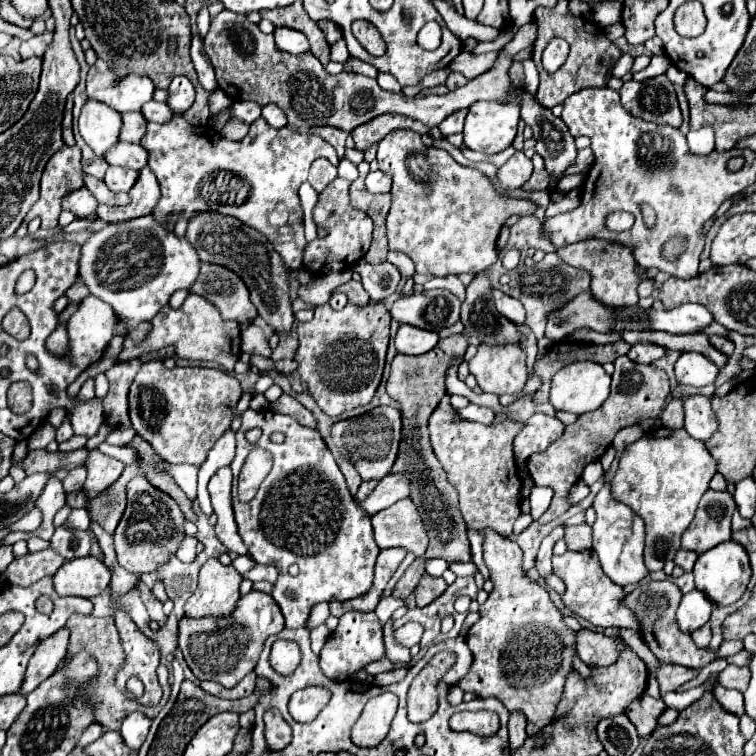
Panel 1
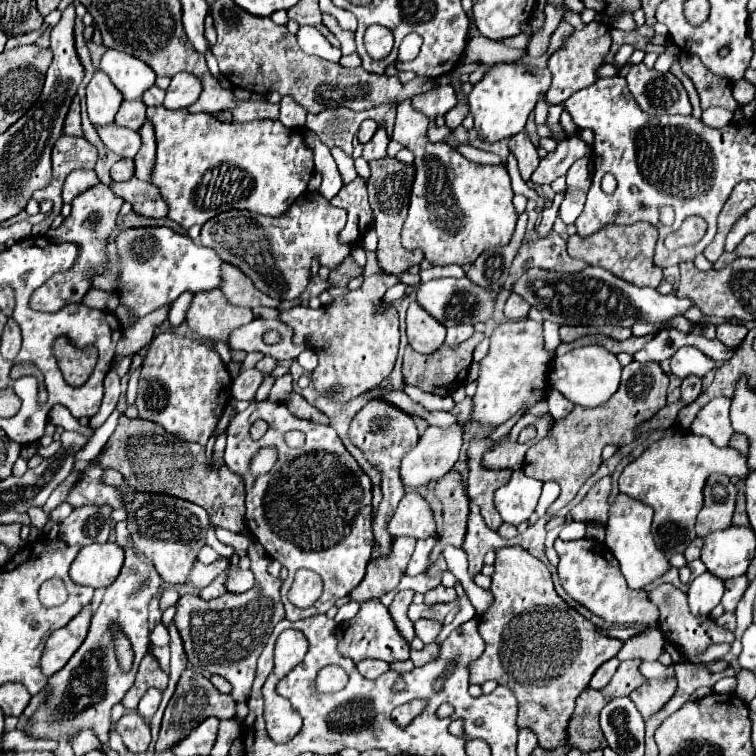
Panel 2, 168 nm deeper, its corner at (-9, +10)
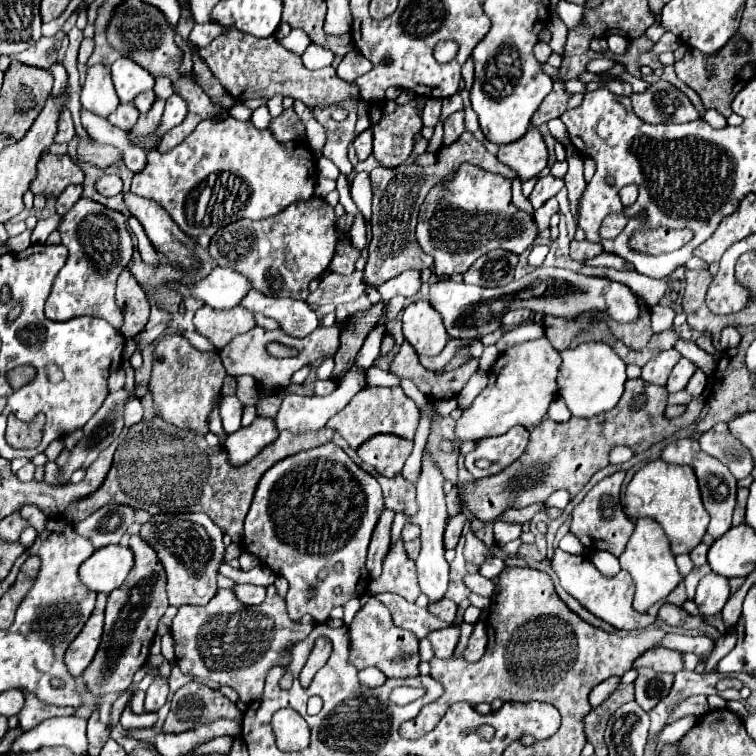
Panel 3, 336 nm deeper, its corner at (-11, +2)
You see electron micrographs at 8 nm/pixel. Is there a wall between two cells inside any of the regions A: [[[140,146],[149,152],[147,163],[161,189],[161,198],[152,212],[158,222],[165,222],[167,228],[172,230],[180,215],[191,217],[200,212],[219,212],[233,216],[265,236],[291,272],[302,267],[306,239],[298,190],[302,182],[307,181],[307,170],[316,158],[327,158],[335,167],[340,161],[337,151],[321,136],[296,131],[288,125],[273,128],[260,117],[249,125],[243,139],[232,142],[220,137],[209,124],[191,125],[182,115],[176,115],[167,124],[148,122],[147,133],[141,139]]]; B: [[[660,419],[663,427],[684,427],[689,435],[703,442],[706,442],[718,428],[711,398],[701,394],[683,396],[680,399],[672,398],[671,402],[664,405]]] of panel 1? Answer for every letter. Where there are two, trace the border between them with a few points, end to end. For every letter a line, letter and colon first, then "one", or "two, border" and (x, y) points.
A: one
B: two, border (680, 399), (683, 408), (684, 426)

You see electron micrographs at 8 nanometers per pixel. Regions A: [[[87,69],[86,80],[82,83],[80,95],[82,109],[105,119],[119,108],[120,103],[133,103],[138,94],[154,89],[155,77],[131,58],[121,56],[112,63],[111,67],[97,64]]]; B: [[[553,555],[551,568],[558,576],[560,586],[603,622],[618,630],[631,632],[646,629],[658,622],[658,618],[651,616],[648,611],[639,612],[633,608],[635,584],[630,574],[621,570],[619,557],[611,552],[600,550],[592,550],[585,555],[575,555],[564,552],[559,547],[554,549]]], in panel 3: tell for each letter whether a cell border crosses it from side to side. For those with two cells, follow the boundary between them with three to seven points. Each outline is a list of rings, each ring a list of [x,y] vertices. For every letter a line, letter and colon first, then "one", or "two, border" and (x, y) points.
A: two, border (111, 67), (111, 81), (120, 102)
B: two, border (588, 554), (589, 561), (601, 573), (609, 576), (620, 571)

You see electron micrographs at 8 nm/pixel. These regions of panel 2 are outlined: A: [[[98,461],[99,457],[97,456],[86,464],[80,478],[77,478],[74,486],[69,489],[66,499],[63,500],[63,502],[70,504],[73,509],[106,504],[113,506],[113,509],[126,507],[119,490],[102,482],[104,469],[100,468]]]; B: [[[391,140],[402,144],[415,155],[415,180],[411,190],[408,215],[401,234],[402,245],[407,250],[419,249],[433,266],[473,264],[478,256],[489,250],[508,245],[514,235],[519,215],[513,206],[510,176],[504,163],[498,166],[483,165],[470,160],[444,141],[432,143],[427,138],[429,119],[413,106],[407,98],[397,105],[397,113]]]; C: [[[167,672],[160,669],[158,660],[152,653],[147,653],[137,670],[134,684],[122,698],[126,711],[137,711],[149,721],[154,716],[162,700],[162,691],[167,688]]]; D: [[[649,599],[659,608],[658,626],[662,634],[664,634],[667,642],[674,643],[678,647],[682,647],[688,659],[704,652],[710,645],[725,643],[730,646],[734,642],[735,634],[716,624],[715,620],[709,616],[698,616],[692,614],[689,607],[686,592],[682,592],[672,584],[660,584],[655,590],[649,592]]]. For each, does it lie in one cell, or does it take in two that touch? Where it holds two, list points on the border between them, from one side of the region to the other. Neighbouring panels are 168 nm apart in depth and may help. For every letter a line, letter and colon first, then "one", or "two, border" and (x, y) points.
A: one
B: one
C: two, border (161, 691), (155, 687), (150, 687), (139, 699), (136, 706), (137, 710)
D: one

